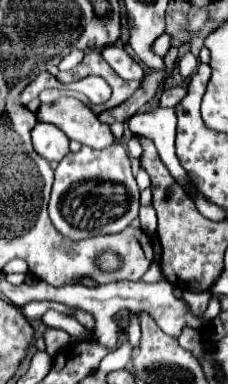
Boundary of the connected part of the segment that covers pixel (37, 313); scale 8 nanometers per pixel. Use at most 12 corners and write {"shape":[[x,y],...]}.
{"shape":[[29,302],[23,314],[29,322],[39,320],[47,308],[67,308],[51,302]]}

